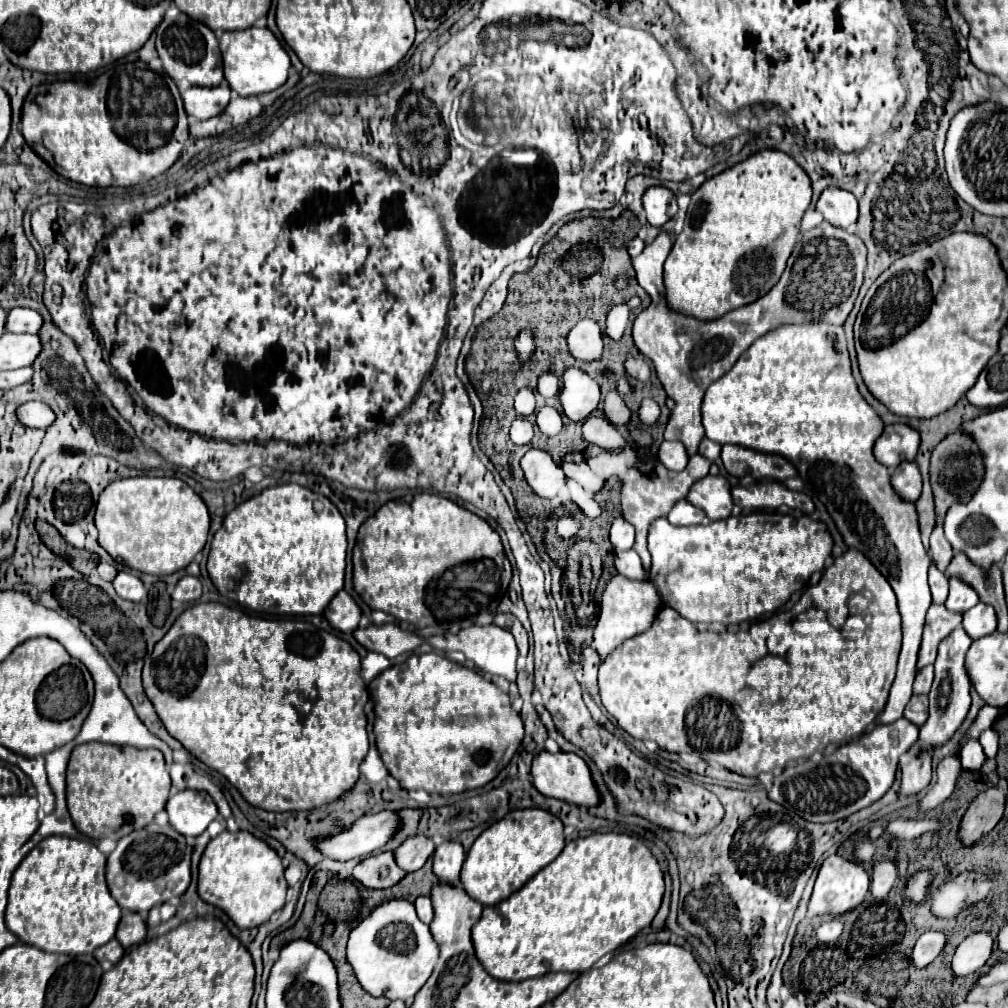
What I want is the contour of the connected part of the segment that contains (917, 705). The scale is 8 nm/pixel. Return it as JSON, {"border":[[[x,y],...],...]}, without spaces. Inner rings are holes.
{"border":[[[912,695],[910,703],[904,709],[904,717],[914,725],[922,727],[928,719],[928,697],[926,695]]]}

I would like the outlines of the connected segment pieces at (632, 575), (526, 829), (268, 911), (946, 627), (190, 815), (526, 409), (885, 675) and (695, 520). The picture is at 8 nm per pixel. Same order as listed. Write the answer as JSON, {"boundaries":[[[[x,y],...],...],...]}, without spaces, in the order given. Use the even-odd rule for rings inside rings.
{"boundaries":[[[[624,551],[616,555],[616,571],[628,579],[644,579],[648,573],[644,573],[640,557],[636,555],[636,551]]],[[[544,809],[510,811],[504,819],[490,825],[474,841],[466,855],[460,881],[464,891],[478,903],[496,905],[516,893],[528,879],[550,865],[564,849],[562,821]]],[[[224,831],[216,839],[212,839],[200,861],[198,875],[198,895],[210,903],[220,907],[230,915],[230,919],[240,927],[258,927],[270,919],[278,909],[286,903],[288,883],[284,879],[284,865],[278,853],[256,839],[248,831]]],[[[932,603],[926,615],[926,625],[924,625],[924,635],[922,635],[922,647],[920,647],[920,657],[918,657],[918,669],[924,665],[934,663],[936,659],[936,649],[938,643],[950,635],[956,627],[960,627],[962,615],[958,611],[948,611],[944,605]]],[[[180,791],[166,803],[170,825],[186,835],[198,837],[218,817],[218,809],[206,791]]],[[[523,387],[514,397],[514,408],[516,412],[528,417],[535,412],[536,400],[534,392],[528,387]]],[[[848,549],[844,555],[834,559],[832,565],[828,565],[824,569],[822,579],[814,587],[808,587],[802,593],[800,601],[790,611],[776,613],[774,617],[764,619],[764,621],[754,621],[746,631],[738,631],[738,633],[700,631],[694,623],[690,623],[688,619],[678,615],[674,609],[664,607],[664,611],[658,613],[658,617],[654,619],[654,623],[648,631],[634,635],[632,639],[626,639],[620,647],[616,647],[616,651],[612,651],[612,655],[608,655],[608,659],[604,659],[604,663],[600,665],[600,673],[598,673],[600,697],[602,697],[602,705],[606,707],[606,711],[632,737],[652,739],[666,751],[696,753],[702,759],[712,759],[712,761],[720,763],[722,767],[726,767],[728,771],[738,773],[742,777],[758,777],[760,773],[772,773],[774,769],[784,769],[788,761],[794,761],[800,757],[810,757],[816,751],[824,751],[828,743],[840,745],[840,743],[846,743],[846,741],[862,735],[874,723],[874,719],[878,717],[878,713],[884,709],[884,705],[888,701],[888,691],[890,691],[890,685],[896,675],[900,639],[902,639],[900,615],[898,615],[896,595],[894,595],[892,587],[888,585],[884,575],[880,575],[880,571],[876,571],[876,567],[864,557],[864,553]],[[694,739],[708,743],[708,747],[696,747]]],[[[680,499],[668,513],[668,521],[672,525],[700,525],[704,521],[704,511],[700,511],[686,499]]]]}

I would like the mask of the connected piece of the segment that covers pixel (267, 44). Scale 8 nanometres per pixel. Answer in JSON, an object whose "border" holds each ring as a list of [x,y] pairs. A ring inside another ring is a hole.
{"border":[[[250,27],[244,31],[230,31],[220,37],[224,77],[238,95],[260,95],[284,85],[290,71],[290,57],[268,27]]]}

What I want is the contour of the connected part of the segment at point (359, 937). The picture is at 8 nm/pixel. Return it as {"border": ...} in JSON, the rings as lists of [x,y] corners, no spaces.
{"border":[[[394,899],[376,907],[352,929],[348,941],[348,963],[364,991],[372,997],[386,997],[390,1001],[412,999],[430,979],[438,953],[430,927],[418,919],[414,905],[404,899]]]}

